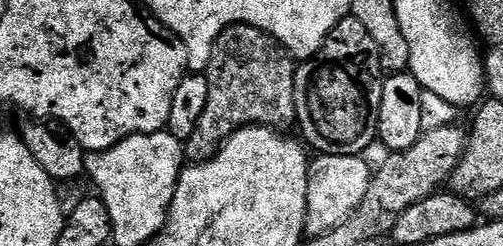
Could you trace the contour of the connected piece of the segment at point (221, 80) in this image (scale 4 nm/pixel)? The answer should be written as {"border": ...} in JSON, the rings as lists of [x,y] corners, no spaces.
{"border":[[[233,24],[220,34],[210,55],[210,65],[205,70],[208,82],[208,106],[200,114],[200,122],[192,138],[184,141],[184,156],[187,161],[201,162],[211,160],[219,148],[234,132],[251,126],[269,126],[275,130],[285,129],[285,124],[293,125],[296,120],[296,102],[294,101],[294,73],[296,61],[277,40],[256,26]]]}

